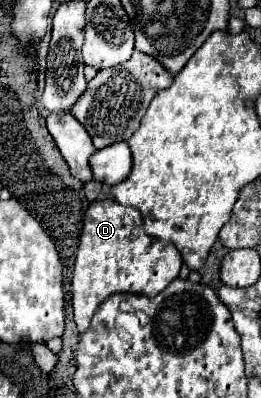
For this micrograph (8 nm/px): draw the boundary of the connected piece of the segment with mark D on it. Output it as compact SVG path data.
M94 201L84 217L84 229L74 263L72 307L78 331L90 327L98 305L114 293L138 293L154 297L164 291L182 267L182 257L170 241L148 237L142 231L142 217L136 207L124 207L116 201Z

